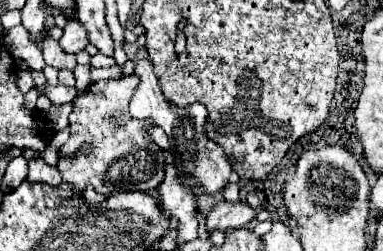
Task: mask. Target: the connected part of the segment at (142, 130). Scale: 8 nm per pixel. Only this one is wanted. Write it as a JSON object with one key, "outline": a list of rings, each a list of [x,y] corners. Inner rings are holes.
{"outline":[[[134,74],[120,80],[100,80],[90,84],[84,94],[78,94],[72,100],[74,108],[70,112],[70,138],[60,148],[62,156],[58,156],[58,162],[62,178],[74,182],[78,190],[92,184],[98,192],[110,196],[122,190],[150,192],[162,184],[166,168],[164,154],[148,134],[154,120],[136,120],[128,112],[128,102],[136,86],[138,76]],[[82,126],[92,140],[80,140]],[[82,146],[90,146],[90,152],[82,152]]]}

